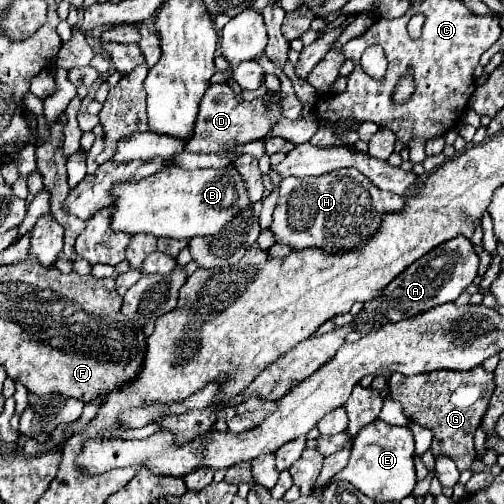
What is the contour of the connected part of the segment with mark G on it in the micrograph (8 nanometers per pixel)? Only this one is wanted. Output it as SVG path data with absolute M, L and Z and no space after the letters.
M477 366L469 372L425 372L417 376L393 374L389 378L389 398L401 402L403 414L425 428L435 436L431 450L435 454L447 454L453 458L459 470L469 470L475 460L473 434L481 424L483 414L487 412L491 394L495 390L493 374L485 372L483 366Z

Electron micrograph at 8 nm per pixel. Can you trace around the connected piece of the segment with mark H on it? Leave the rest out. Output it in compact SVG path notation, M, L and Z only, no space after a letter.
M341 168L321 176L307 178L283 178L279 184L279 200L273 212L271 230L277 242L291 244L295 250L313 246L327 250L329 254L351 250L361 244L381 224L383 212L397 212L403 206L403 198L389 194L373 186L357 168Z

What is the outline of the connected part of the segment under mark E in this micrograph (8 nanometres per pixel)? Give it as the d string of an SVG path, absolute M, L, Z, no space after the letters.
M375 420L361 428L361 432L353 438L353 450L349 464L331 478L345 480L361 490L365 496L375 502L399 502L409 496L415 488L415 440L407 426L391 426L383 420Z

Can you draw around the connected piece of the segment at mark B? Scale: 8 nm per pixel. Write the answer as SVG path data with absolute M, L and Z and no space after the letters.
M171 166L139 182L117 182L111 188L111 230L125 234L153 234L165 238L195 238L217 234L233 214L251 206L243 180L233 166L223 170L185 170Z

